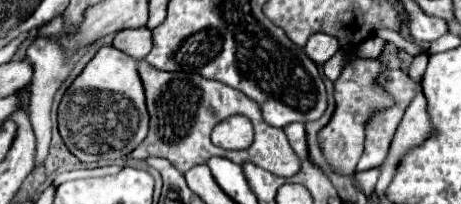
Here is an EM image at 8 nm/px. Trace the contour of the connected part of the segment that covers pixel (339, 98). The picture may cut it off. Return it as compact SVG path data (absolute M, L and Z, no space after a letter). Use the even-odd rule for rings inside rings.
M356 59L348 63L342 71L342 75L334 81L334 99L336 99L336 109L332 113L332 119L324 129L318 131L318 145L322 149L322 155L326 157L328 165L334 169L338 175L352 175L356 171L356 163L364 151L364 125L370 117L380 107L392 105L390 97L386 97L384 91L380 91L374 85L374 77L382 73L382 65L376 59Z

